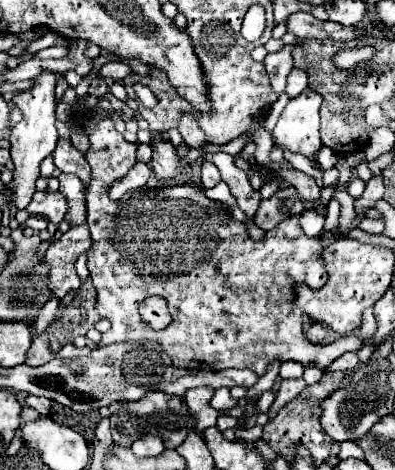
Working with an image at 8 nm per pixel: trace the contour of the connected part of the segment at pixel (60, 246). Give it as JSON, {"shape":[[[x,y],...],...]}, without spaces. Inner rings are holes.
{"shape":[[[71,225],[67,233],[61,235],[59,241],[51,243],[43,261],[49,265],[49,289],[53,299],[63,299],[69,293],[79,291],[81,281],[75,271],[75,261],[81,253],[85,253],[91,247],[91,235],[89,227],[83,225]]]}

